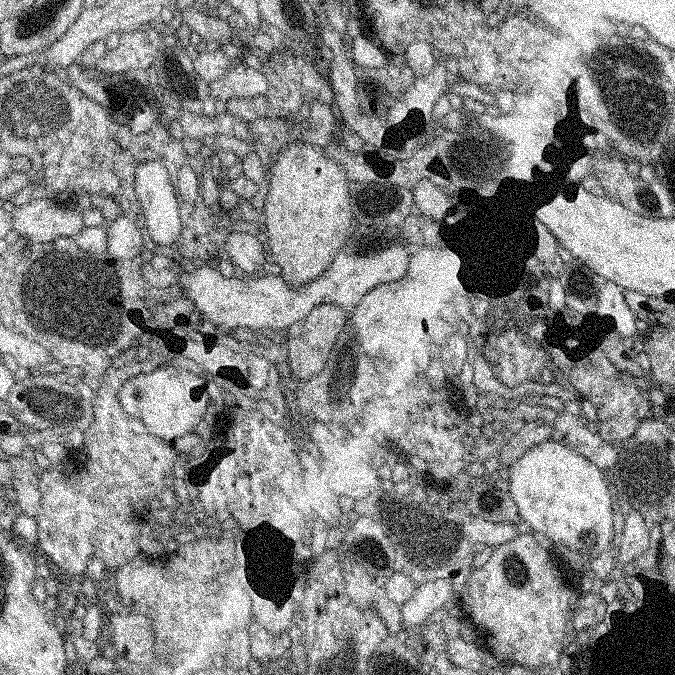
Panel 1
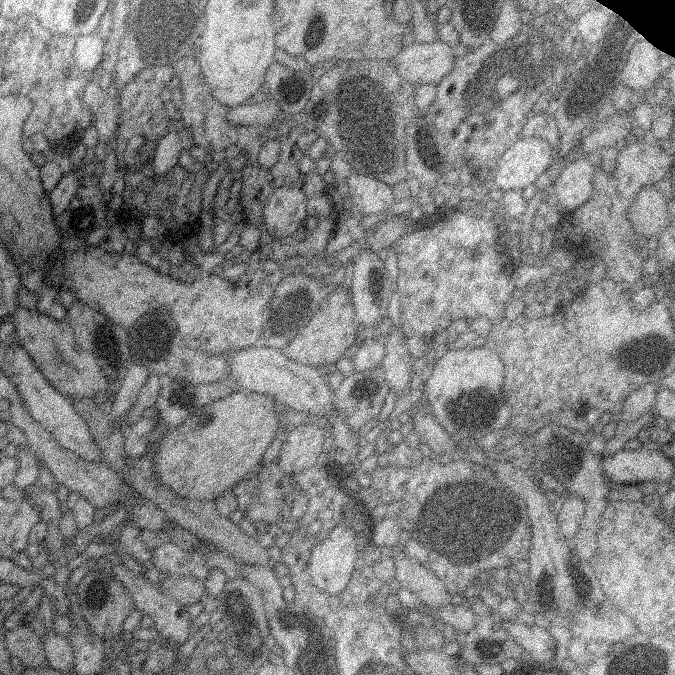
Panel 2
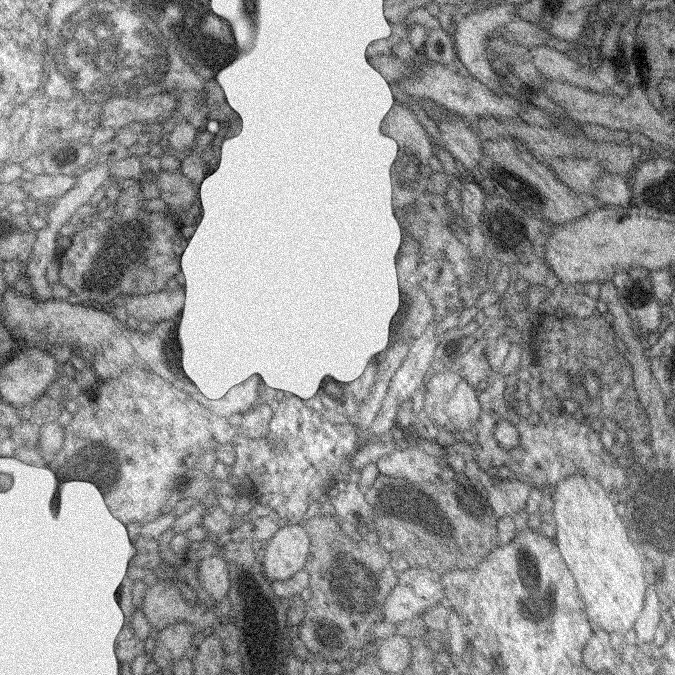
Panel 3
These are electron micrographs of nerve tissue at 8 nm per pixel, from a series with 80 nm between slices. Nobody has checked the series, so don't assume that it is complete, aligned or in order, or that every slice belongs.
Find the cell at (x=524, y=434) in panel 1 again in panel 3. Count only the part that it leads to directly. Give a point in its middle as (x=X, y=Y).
(x=510, y=495)

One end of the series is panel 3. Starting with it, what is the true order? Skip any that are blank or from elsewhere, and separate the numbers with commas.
3, 2, 1

